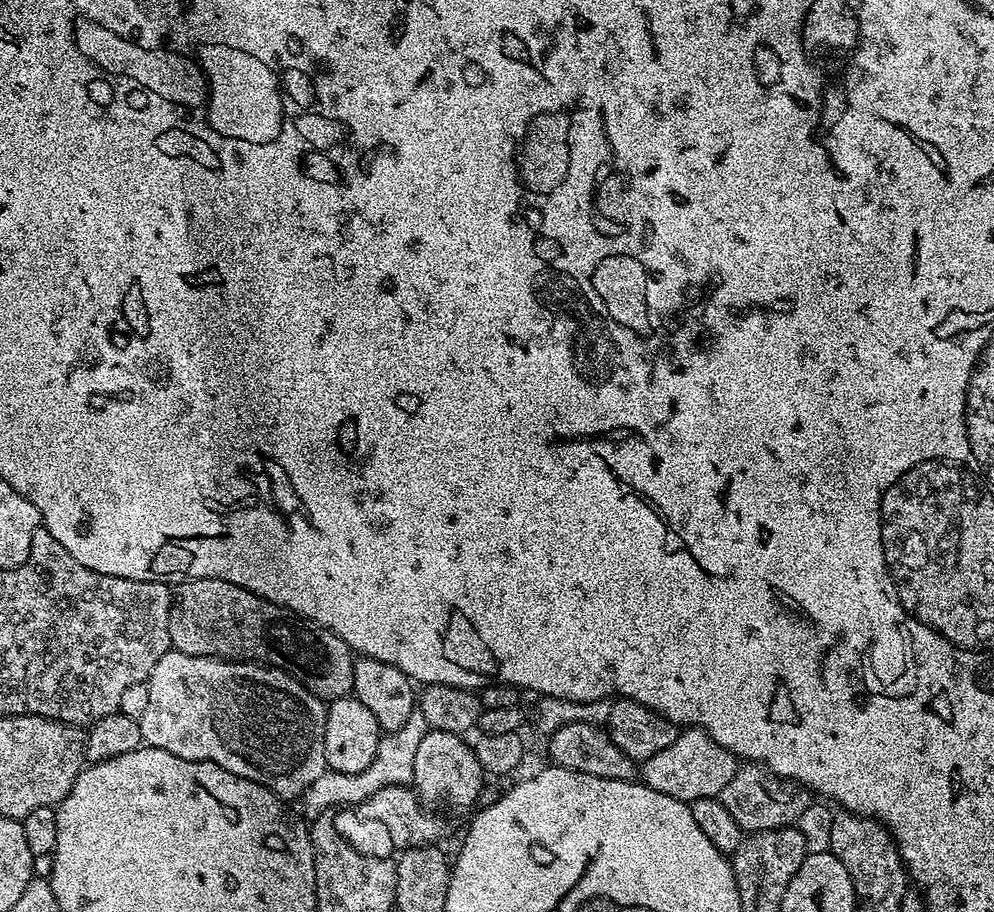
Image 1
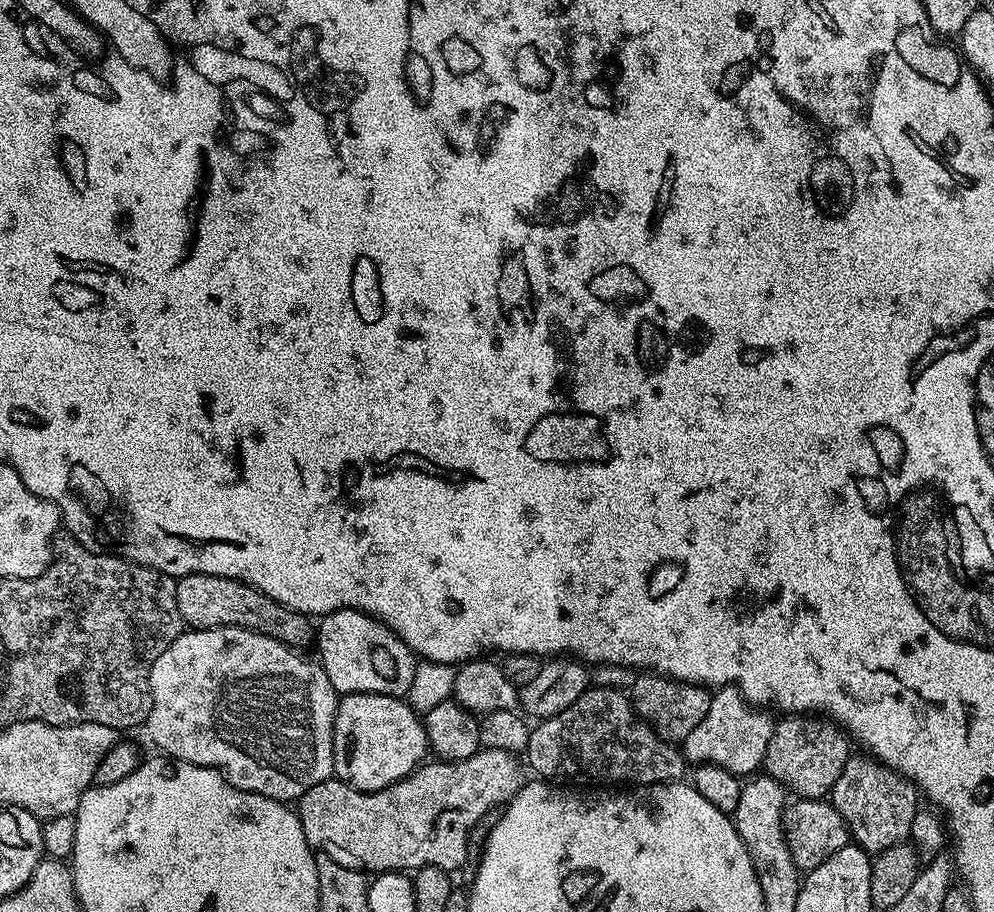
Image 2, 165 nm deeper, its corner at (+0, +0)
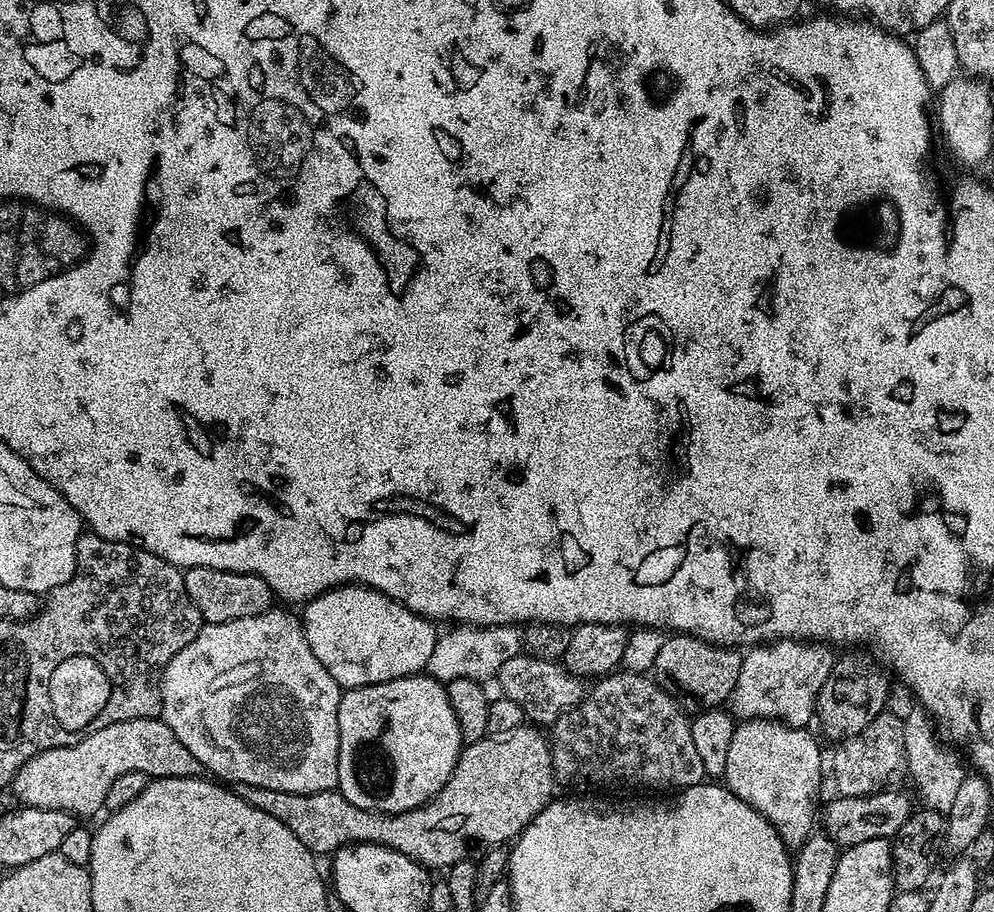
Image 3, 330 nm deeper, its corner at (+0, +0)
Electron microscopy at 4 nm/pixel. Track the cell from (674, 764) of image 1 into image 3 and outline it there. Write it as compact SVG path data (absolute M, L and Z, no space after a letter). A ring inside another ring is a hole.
M773 640L749 647L732 691L731 715L741 721L779 720L795 728L805 727L817 711L818 694L837 662L837 653L831 651L835 652L827 643L802 640Z

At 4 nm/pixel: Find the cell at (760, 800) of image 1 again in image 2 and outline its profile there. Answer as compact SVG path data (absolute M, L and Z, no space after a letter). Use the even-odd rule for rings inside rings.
M788 714L784 720L775 725L770 738L770 746L766 746L766 758L762 768L767 775L773 776L779 784L783 784L789 793L797 792L797 797L805 800L819 800L831 793L834 782L838 782L838 774L842 774L842 766L846 766L850 755L849 737L841 725L828 718L817 718L812 714Z

